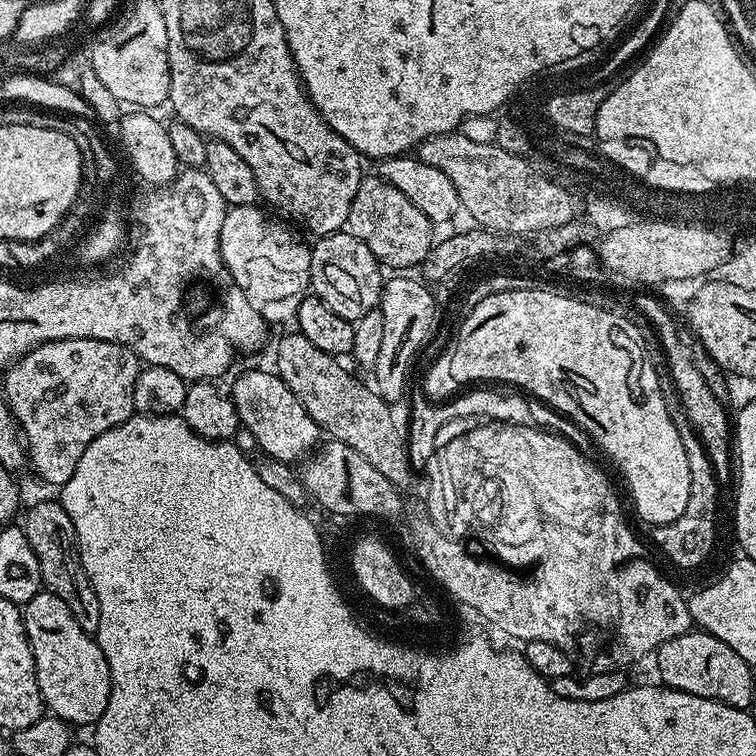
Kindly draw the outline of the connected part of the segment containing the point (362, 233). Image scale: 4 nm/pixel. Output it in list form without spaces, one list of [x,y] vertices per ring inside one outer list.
[[[365,175],[358,186],[358,194],[354,194],[354,202],[350,202],[350,214],[348,215],[347,231],[354,238],[366,242],[370,254],[379,260],[381,265],[388,264],[392,270],[415,269],[430,254],[434,243],[434,225],[432,221],[402,194],[402,190],[394,190],[379,175]]]

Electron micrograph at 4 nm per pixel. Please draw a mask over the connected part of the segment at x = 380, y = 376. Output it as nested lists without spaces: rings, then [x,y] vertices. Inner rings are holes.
[[[396,274],[393,280],[385,279],[382,284],[380,293],[380,303],[378,311],[382,317],[380,322],[380,349],[378,350],[378,362],[374,369],[376,382],[374,388],[379,392],[382,399],[387,402],[405,399],[408,384],[408,363],[416,356],[416,351],[423,349],[428,344],[430,337],[433,335],[432,323],[436,320],[436,311],[438,305],[433,296],[433,289],[429,287],[423,279],[417,278],[412,274]]]

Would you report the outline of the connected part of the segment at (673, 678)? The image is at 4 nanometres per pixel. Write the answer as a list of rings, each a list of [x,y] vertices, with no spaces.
[[[693,630],[670,638],[661,648],[655,651],[658,670],[661,671],[659,683],[666,688],[682,690],[686,694],[694,694],[698,698],[710,698],[722,702],[726,706],[734,706],[745,710],[752,704],[752,672],[753,669],[726,642],[714,638],[709,632]]]

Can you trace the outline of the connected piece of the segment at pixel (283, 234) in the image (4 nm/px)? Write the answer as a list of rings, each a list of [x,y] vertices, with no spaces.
[[[256,204],[250,207],[231,207],[222,224],[220,253],[235,284],[246,294],[247,300],[252,302],[254,310],[271,323],[286,321],[289,323],[295,317],[298,306],[311,285],[311,247],[292,230],[291,223],[275,215],[272,217],[263,210],[266,211]]]

